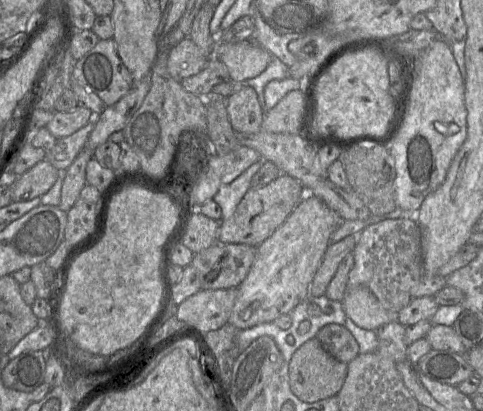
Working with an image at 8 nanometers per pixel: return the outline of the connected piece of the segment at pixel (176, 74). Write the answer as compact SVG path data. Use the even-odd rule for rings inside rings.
M184 38L168 51L168 71L179 83L202 72L207 63L208 57L202 54L191 38Z

